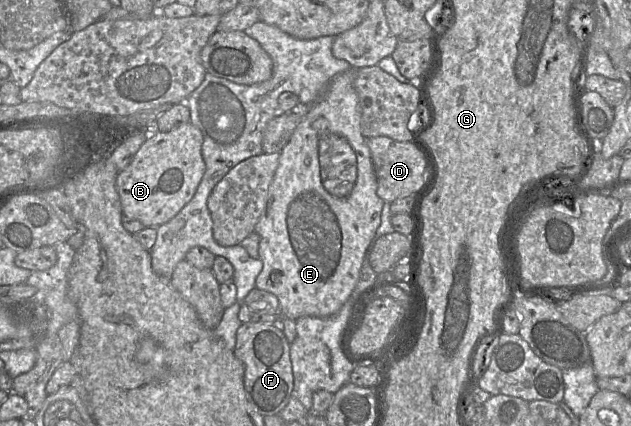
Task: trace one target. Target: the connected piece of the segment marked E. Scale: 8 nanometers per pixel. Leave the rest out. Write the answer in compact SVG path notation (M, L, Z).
M351 67L349 70L335 75L330 80L323 97L307 108L305 116L294 130L290 140L279 152L279 163L268 189L266 207L254 228L254 231L260 236L259 257L263 262L262 270L256 277L255 286L274 294L279 301L280 314L293 320L306 316L329 317L342 308L358 283L365 252L381 223L381 212L385 202L377 195L377 177L371 152L361 133L359 100L353 86L357 70Z

